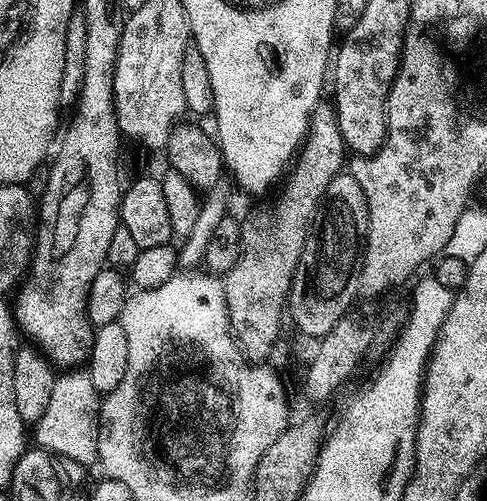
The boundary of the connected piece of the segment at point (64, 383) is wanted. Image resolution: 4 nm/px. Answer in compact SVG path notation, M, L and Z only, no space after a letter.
M70 370L61 373L51 389L49 407L35 423L35 442L41 449L49 450L72 459L81 466L88 468L95 465L97 456L97 432L101 397L94 386L89 373L82 370Z

